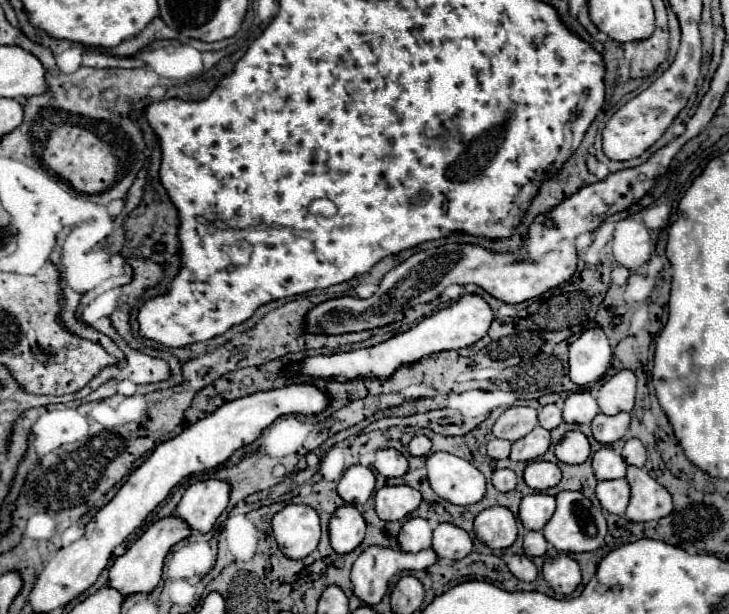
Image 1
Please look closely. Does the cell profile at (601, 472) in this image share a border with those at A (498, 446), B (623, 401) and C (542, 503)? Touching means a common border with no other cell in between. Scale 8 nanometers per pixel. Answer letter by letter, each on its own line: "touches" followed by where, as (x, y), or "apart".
A: apart
B: apart
C: apart

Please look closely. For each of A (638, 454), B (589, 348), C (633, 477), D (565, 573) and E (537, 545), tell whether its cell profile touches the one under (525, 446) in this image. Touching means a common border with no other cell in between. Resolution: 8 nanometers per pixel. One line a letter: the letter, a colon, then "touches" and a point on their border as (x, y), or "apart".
A: apart
B: apart
C: apart
D: apart
E: apart

